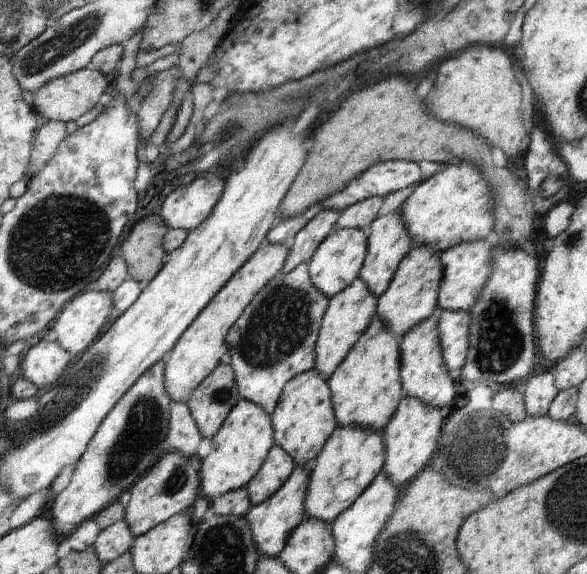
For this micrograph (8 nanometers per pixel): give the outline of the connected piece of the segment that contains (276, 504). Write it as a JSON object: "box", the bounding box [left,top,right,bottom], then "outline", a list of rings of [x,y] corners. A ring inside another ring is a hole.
{"box":[246,465,312,556],"outline":[[[312,465],[297,466],[285,486],[270,500],[260,505],[254,505],[246,514],[246,520],[253,530],[254,542],[261,556],[279,556],[286,549],[291,534],[307,518],[306,490],[310,483]]]}

